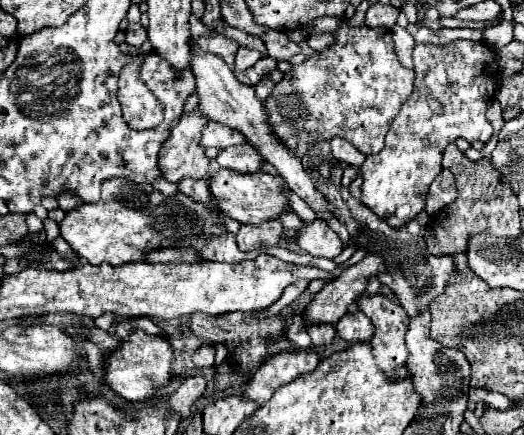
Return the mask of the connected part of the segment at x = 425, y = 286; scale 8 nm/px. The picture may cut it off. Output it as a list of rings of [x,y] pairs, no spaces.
[[[316,141],[310,145],[310,151],[302,159],[304,169],[308,177],[316,183],[314,187],[330,201],[330,207],[334,209],[336,219],[346,225],[356,249],[366,249],[368,253],[378,253],[384,259],[386,271],[378,275],[380,283],[388,285],[394,295],[398,297],[400,305],[406,309],[408,315],[414,315],[418,307],[426,309],[430,303],[430,297],[438,297],[444,293],[444,283],[450,279],[450,269],[454,259],[452,257],[434,257],[428,253],[424,245],[424,231],[428,225],[430,215],[426,211],[418,213],[414,221],[402,225],[400,229],[394,229],[386,225],[386,221],[378,219],[370,209],[366,209],[358,199],[354,199],[348,191],[348,187],[342,185],[342,167],[340,163],[332,157],[330,153],[330,143],[328,141]]]

